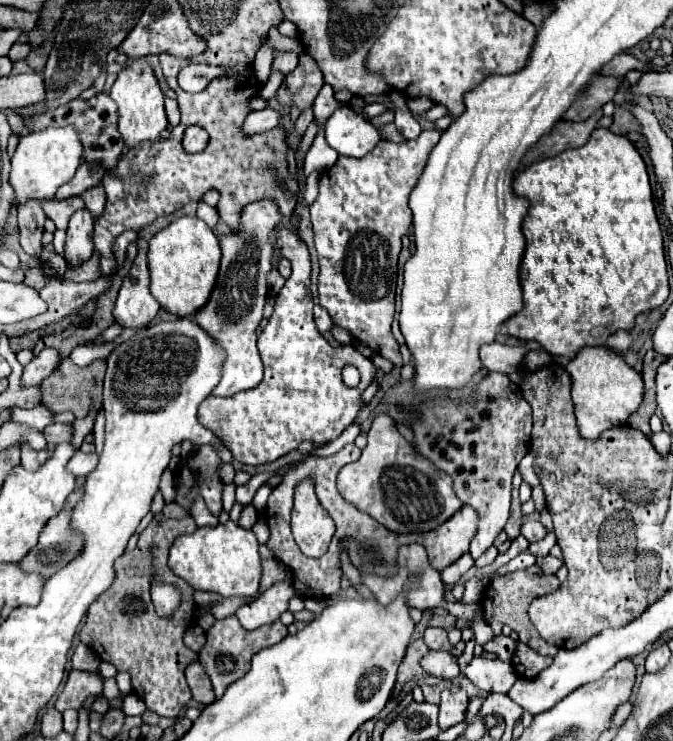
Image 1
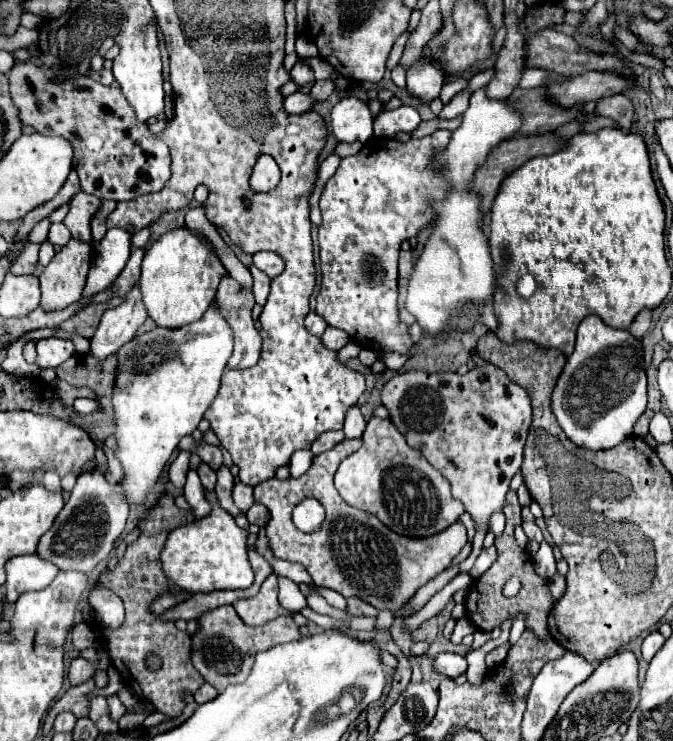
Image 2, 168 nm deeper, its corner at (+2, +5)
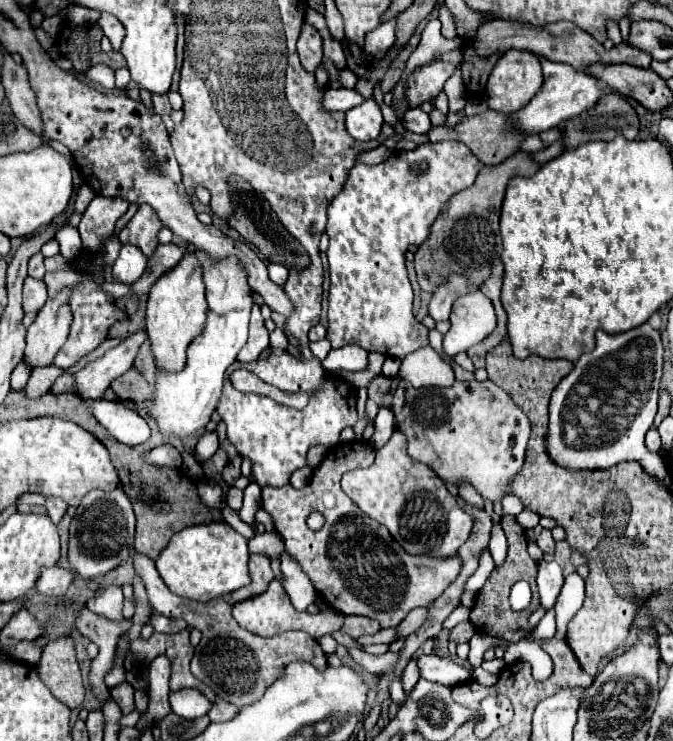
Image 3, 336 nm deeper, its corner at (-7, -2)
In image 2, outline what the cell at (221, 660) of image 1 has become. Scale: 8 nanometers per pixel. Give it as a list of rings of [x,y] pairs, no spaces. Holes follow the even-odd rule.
[[[220,606],[198,618],[200,628],[192,636],[192,664],[202,674],[202,678],[212,684],[218,692],[224,692],[228,684],[244,682],[254,664],[254,656],[260,650],[276,646],[280,642],[292,642],[300,638],[298,626],[290,616],[278,616],[276,620],[266,622],[264,626],[250,628],[236,614],[234,606]]]

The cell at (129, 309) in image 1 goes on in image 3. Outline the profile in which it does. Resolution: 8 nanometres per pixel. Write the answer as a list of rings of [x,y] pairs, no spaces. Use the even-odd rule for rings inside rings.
[[[137,331],[135,335],[127,337],[121,345],[107,351],[101,359],[97,359],[97,361],[85,365],[81,371],[77,371],[73,375],[75,395],[79,395],[81,399],[103,397],[103,393],[111,385],[111,381],[115,381],[117,377],[125,375],[131,369],[137,349],[145,341],[145,337],[147,337],[145,331]]]

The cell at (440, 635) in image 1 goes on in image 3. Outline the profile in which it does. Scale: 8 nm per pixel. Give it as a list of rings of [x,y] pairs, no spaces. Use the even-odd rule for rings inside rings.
[[[411,659],[411,661],[409,661],[409,665],[405,667],[403,675],[401,675],[403,691],[405,691],[405,693],[409,693],[409,691],[415,687],[415,683],[417,683],[417,681],[419,681],[419,669],[417,669],[417,665],[415,665],[415,659]]]

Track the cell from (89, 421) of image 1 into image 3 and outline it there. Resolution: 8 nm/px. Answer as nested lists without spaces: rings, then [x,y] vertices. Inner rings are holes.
[[[47,497],[45,501],[45,508],[52,522],[55,525],[58,525],[65,515],[68,505],[62,499],[57,497]]]

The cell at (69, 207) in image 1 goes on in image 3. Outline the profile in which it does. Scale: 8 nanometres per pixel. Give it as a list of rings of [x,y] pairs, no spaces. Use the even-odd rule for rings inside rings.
[[[97,195],[89,207],[83,213],[83,219],[79,223],[79,233],[83,239],[83,247],[87,251],[95,251],[111,233],[115,227],[115,221],[127,211],[129,201],[121,197],[103,197]]]

